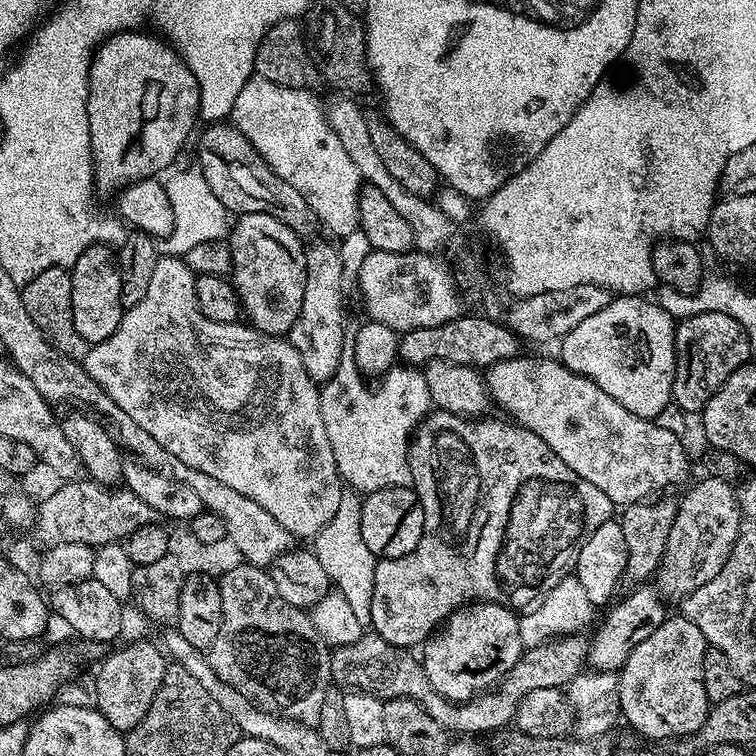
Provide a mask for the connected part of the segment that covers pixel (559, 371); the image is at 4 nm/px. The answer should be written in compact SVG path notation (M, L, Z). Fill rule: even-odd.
M519 354L513 360L503 360L497 364L493 364L486 372L486 383L488 385L489 397L500 408L505 408L509 412L507 415L519 427L525 428L538 434L538 438L542 438L542 442L546 442L546 446L550 446L550 450L554 450L554 454L558 454L558 458L562 458L562 462L566 462L566 466L570 466L570 470L574 470L574 474L578 474L578 478L586 478L586 482L594 482L594 486L598 486L598 490L602 490L602 494L606 494L606 498L610 498L613 505L623 506L626 504L636 504L640 500L647 500L656 494L664 494L667 488L672 488L675 484L680 484L688 476L688 452L684 449L684 444L680 441L681 437L677 433L666 430L662 426L658 426L655 420L647 420L638 414L630 414L626 410L626 406L622 406L622 402L614 402L614 398L610 398L610 394L606 394L606 390L602 390L590 378L586 378L582 374L572 372L570 369L561 364L559 359L552 360L535 360L532 356Z

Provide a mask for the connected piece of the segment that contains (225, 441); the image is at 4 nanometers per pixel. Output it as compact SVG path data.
M161 255L154 266L150 286L146 286L146 294L142 294L142 302L125 311L118 330L114 330L110 338L89 347L82 361L83 366L90 378L94 378L94 382L98 382L98 386L102 386L102 390L106 390L106 394L110 394L110 398L114 398L114 402L118 402L118 406L122 406L122 410L126 410L126 414L130 414L130 418L134 418L134 422L138 422L138 426L142 426L142 430L146 430L146 434L154 438L154 442L158 442L158 446L174 454L178 462L186 462L186 466L200 470L202 474L210 474L210 478L218 478L218 482L238 490L238 494L246 494L246 498L258 502L258 506L262 506L266 514L272 515L278 521L278 526L286 526L293 538L315 538L334 518L342 499L342 481L334 462L334 450L330 450L330 438L326 438L326 426L322 426L320 388L317 381L312 380L310 374L306 374L306 366L302 366L302 354L294 350L291 340L282 336L270 336L267 332L259 332L257 328L240 322L210 322L210 318L206 318L206 314L202 314L198 306L196 277L196 273L190 270L190 266L186 266L181 257Z

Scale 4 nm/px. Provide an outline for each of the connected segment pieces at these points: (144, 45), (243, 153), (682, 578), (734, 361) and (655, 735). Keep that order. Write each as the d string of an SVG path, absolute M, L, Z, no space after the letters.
M125 30L115 33L97 47L92 57L92 65L90 66L90 74L88 75L88 145L92 148L92 174L94 184L99 191L101 188L104 192L114 191L113 193L115 193L117 190L133 184L135 180L156 178L161 175L159 172L163 168L169 167L168 169L171 169L173 167L171 164L175 162L176 155L180 152L180 147L187 142L188 135L192 132L192 127L198 124L198 117L200 115L200 91L198 90L198 82L194 78L194 74L190 74L186 62L167 40L156 34L147 36L146 33L147 31L144 30Z
M212 122L207 125L208 128L200 136L200 141L197 142L196 148L200 151L200 161L198 167L202 175L206 178L206 182L210 182L210 190L214 190L214 194L218 194L218 202L222 202L222 206L231 210L236 214L245 212L261 212L262 214L270 214L274 218L278 218L278 222L282 222L286 226L290 226L290 230L294 230L294 234L301 238L309 238L318 229L318 221L314 210L306 202L306 198L302 194L298 194L293 186L284 182L267 165L260 157L258 150L252 148L252 144L236 127L233 127L228 122Z
M705 475L676 505L674 526L654 577L655 587L665 601L683 601L698 586L706 586L730 558L740 533L740 502L738 492L722 478Z
M698 313L676 325L676 365L672 404L685 414L703 413L710 398L753 355L746 330L734 318L720 313Z
M683 614L669 615L650 634L650 638L638 642L634 650L630 650L630 658L626 658L624 667L620 669L620 715L623 723L629 724L640 736L648 740L665 740L671 742L681 736L694 734L702 722L708 717L709 702L706 698L706 686L702 682L702 666L704 656L710 645L708 639L694 626L694 622L687 620Z

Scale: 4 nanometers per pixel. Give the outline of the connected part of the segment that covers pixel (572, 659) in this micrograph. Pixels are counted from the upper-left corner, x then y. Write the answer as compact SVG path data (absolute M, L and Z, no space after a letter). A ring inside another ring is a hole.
M365 634L358 638L358 642L350 642L350 646L332 648L330 658L331 683L341 684L344 690L359 690L376 696L379 700L417 700L449 734L463 734L468 738L479 737L479 732L499 733L507 729L515 721L516 711L533 690L547 688L563 689L580 672L585 671L588 664L588 646L590 640L587 635L555 636L553 640L542 642L538 646L529 648L520 656L510 671L504 675L499 684L486 692L481 692L475 700L457 702L447 700L434 686L430 686L430 678L426 678L423 663L412 657L413 653L407 648L396 648L386 642L381 636Z

